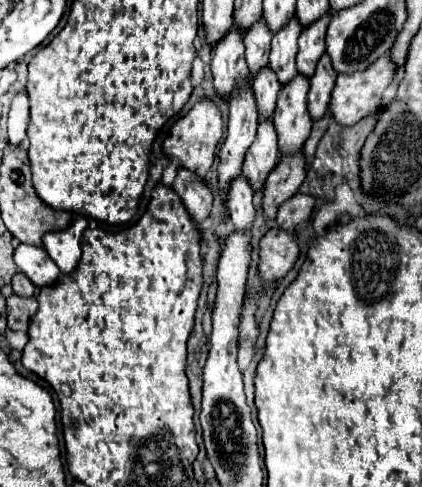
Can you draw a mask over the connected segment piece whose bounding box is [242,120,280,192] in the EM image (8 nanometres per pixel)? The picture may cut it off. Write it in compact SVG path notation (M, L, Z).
M262 120L258 124L258 134L256 140L252 142L246 160L244 160L244 176L254 192L262 190L268 174L274 170L278 164L280 154L278 154L278 138L276 130L272 126L272 120Z

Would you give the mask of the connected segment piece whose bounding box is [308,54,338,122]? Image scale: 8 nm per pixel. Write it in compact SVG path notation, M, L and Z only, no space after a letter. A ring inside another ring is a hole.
M324 54L316 66L314 76L310 78L310 90L308 90L308 114L312 116L312 122L320 120L326 114L328 102L330 102L330 92L334 88L336 72L332 70L330 58Z

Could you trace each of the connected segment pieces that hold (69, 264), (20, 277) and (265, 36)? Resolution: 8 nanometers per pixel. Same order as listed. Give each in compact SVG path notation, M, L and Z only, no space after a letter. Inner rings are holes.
M76 216L66 230L50 232L48 236L44 236L44 248L62 274L74 272L74 268L80 260L80 256L82 256L80 240L82 240L82 232L86 230L86 226L88 226L86 218Z
M22 272L14 274L12 288L14 288L14 294L18 294L18 296L34 296L36 294L36 286Z
M260 20L258 24L254 24L246 36L244 36L244 46L246 46L246 64L250 68L250 72L256 76L256 72L260 72L260 66L268 64L268 52L270 52L270 40L272 34L266 28L264 20Z

